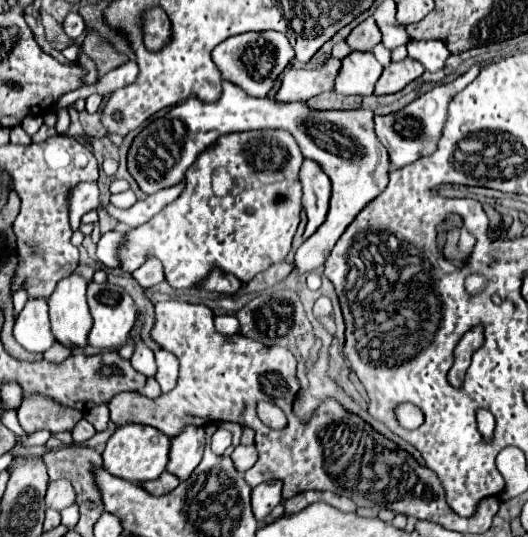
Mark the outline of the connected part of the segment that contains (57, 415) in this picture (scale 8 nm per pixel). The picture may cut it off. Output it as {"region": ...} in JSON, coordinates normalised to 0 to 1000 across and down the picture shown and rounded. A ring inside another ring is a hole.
{"region":[[[61,737],[34,760],[34,782],[53,812],[72,801],[95,801],[98,808],[136,804],[136,797],[155,778],[159,771],[148,764],[117,760],[106,752],[87,756],[87,741],[80,737]]]}

